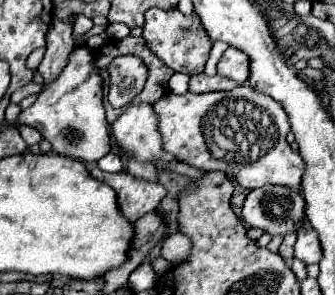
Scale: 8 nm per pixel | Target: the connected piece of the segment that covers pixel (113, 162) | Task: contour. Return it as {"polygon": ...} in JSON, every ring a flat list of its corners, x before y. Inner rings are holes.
{"polygon":[[109,153,109,155,105,155,105,159,101,159,97,163,97,167,103,169,103,171,109,171,109,173,119,173,123,169,123,161,117,155]]}

